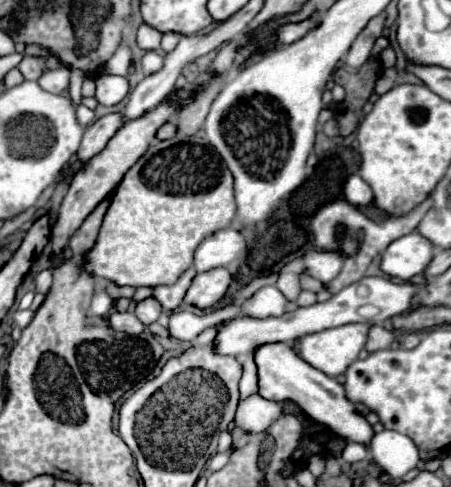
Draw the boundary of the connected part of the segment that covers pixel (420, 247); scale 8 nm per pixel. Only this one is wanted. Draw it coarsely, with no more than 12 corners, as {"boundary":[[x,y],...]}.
{"boundary":[[417,231],[389,243],[379,267],[411,281],[423,273],[433,245]]}

